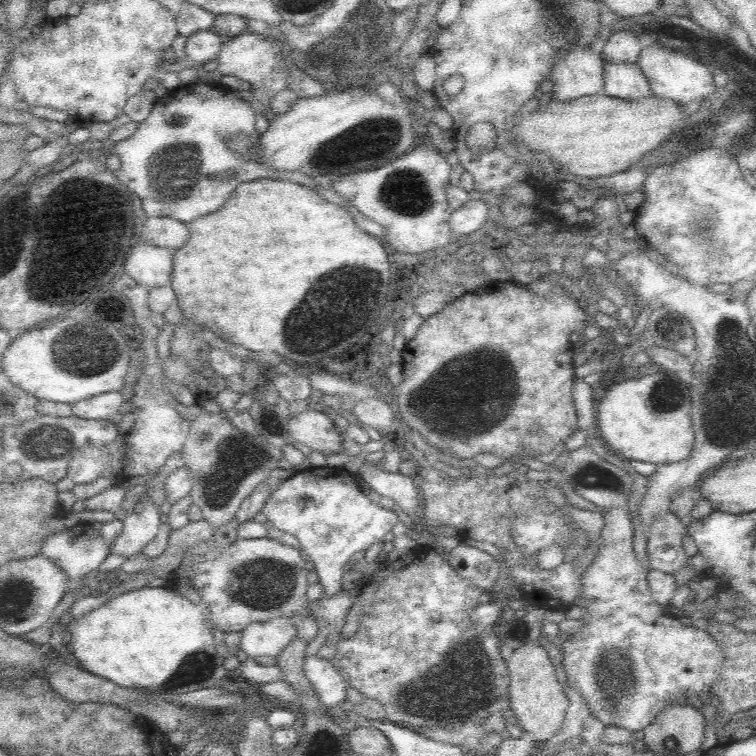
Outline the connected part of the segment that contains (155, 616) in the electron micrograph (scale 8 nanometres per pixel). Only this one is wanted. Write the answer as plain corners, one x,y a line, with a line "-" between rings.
173,586
132,589
114,594
105,603
67,624
69,638
66,644
84,670
112,680
121,687
148,690
153,695
162,696
220,687
228,679
223,664
224,657
216,651
213,629
208,628
200,618
200,606
192,604
190,598
180,598
180,592
178,594

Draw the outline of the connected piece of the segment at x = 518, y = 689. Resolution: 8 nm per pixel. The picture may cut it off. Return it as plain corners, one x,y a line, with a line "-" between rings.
545,643
521,644
507,659
507,667
510,713
518,719
517,726
534,734
537,745
542,745
558,734
569,705
569,698
556,677
555,666
548,656

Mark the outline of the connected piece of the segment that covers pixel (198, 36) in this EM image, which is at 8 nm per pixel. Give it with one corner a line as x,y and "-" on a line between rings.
201,30
187,37
185,42
186,60
192,66
199,67
208,62
215,60
222,48
222,38
219,34
209,30

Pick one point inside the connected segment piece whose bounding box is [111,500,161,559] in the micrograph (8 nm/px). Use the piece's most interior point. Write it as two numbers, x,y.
140,526

